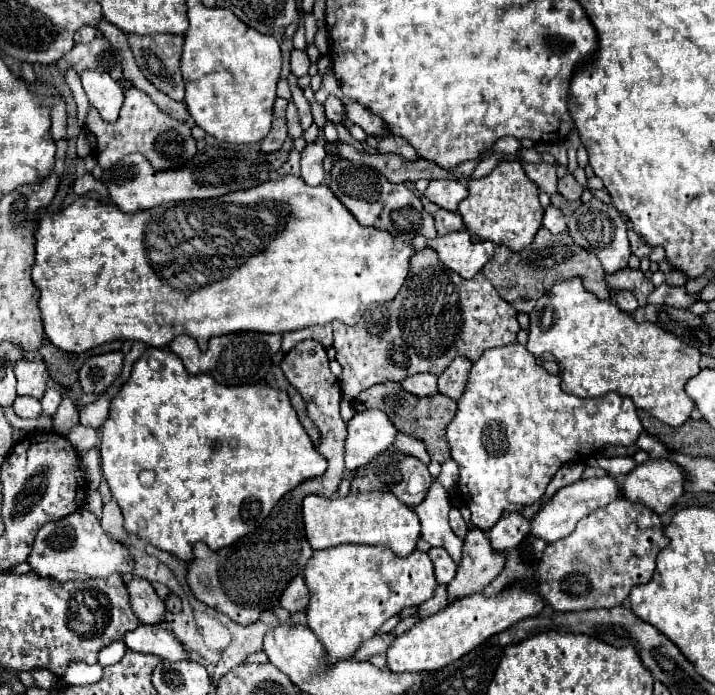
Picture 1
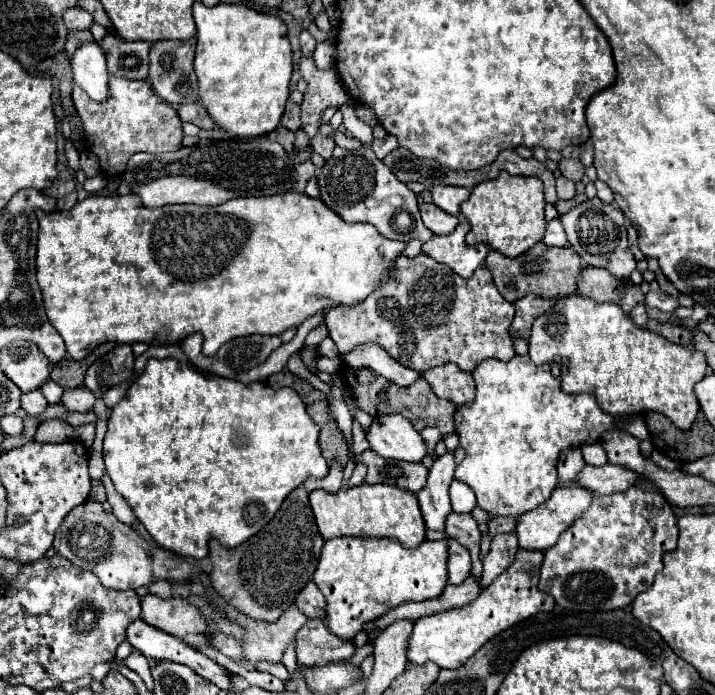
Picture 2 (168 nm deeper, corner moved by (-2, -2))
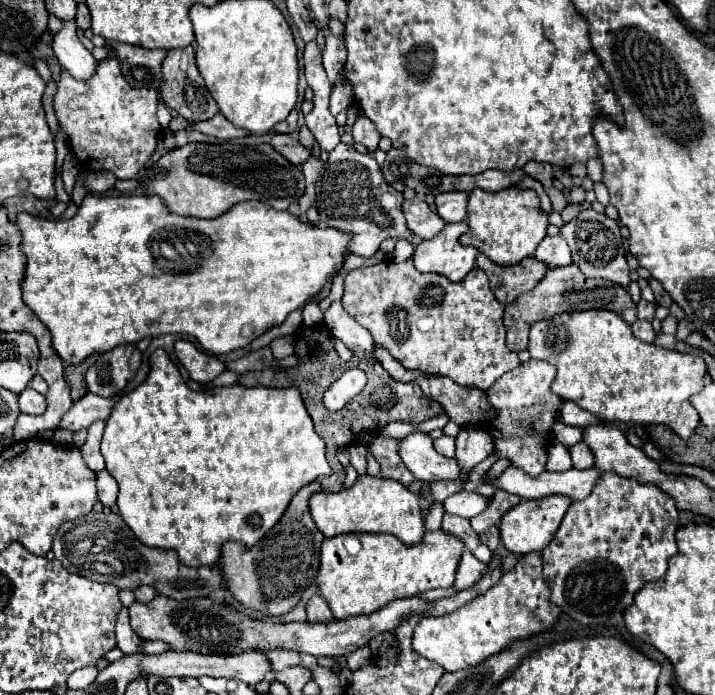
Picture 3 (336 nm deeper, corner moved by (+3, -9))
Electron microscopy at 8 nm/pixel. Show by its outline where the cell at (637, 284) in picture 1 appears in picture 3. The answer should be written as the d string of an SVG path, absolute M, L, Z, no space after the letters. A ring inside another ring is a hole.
M567 265L567 267L557 267L549 269L545 277L539 281L539 285L515 299L515 303L505 307L503 323L507 329L507 347L515 353L527 349L527 337L529 337L529 327L535 321L549 319L557 313L569 313L569 311L585 311L585 309L609 309L619 313L629 325L637 319L635 317L635 303L631 301L631 295L627 289L607 281L607 279L589 279L585 277L577 265Z

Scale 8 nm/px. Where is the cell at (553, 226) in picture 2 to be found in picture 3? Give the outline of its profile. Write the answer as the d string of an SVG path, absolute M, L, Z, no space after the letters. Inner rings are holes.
M547 235L539 243L533 259L545 263L547 267L563 267L563 265L571 265L571 251L567 241L561 235L555 235L555 237Z

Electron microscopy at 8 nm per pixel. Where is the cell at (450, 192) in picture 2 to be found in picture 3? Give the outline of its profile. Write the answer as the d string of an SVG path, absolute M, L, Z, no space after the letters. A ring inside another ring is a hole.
M453 191L453 193L441 193L437 195L437 213L447 223L459 223L467 217L467 199L469 193Z

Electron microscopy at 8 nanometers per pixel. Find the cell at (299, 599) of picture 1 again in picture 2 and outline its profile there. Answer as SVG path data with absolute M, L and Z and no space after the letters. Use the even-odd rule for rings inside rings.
M308 582L308 584L300 590L300 594L298 594L298 598L296 598L296 606L298 606L298 610L300 610L302 614L306 614L308 618L322 618L322 620L324 620L324 616L326 616L326 612L324 612L324 608L326 608L324 596L322 596L322 592L316 588L314 582Z

